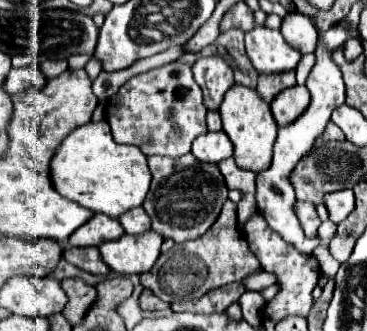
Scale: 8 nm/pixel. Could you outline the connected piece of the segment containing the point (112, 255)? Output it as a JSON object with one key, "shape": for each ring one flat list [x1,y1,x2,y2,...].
{"shape":[[152,230,136,236,124,234,118,240,104,242,100,254,116,274,142,274,158,260,162,242,164,238]]}

